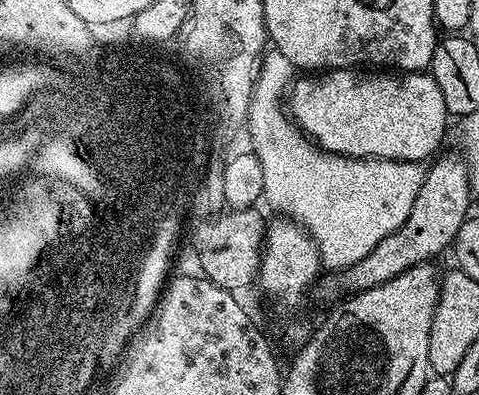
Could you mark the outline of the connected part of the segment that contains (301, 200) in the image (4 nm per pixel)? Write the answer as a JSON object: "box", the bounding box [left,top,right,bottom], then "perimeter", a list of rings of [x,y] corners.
{"box":[245,48,425,272],"perimeter":[[[271,48],[266,51],[260,66],[260,75],[252,88],[245,130],[251,133],[250,149],[257,160],[261,160],[261,173],[265,176],[265,202],[273,209],[280,210],[283,213],[280,215],[298,222],[310,234],[319,251],[320,263],[326,269],[328,266],[334,272],[342,272],[357,264],[357,260],[365,260],[365,256],[369,256],[369,252],[373,252],[373,248],[377,248],[377,244],[381,244],[385,236],[397,232],[397,228],[405,224],[413,208],[413,200],[417,200],[417,192],[421,192],[425,170],[418,162],[351,158],[320,149],[285,113],[283,101],[296,74],[296,67],[291,65],[286,56],[281,56],[279,50]]]}

